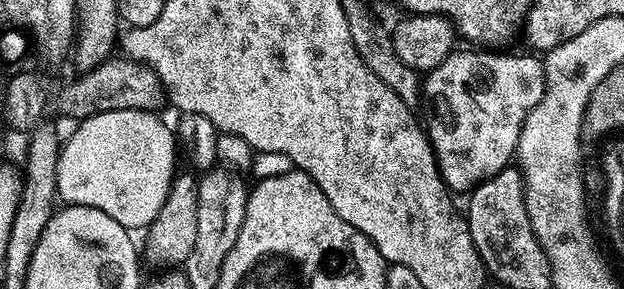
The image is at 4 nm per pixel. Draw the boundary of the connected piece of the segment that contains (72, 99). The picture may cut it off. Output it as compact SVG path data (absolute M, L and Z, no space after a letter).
M126 57L104 60L99 66L77 76L72 87L62 91L62 107L76 121L100 112L154 111L164 103L163 87L154 70L137 60Z

